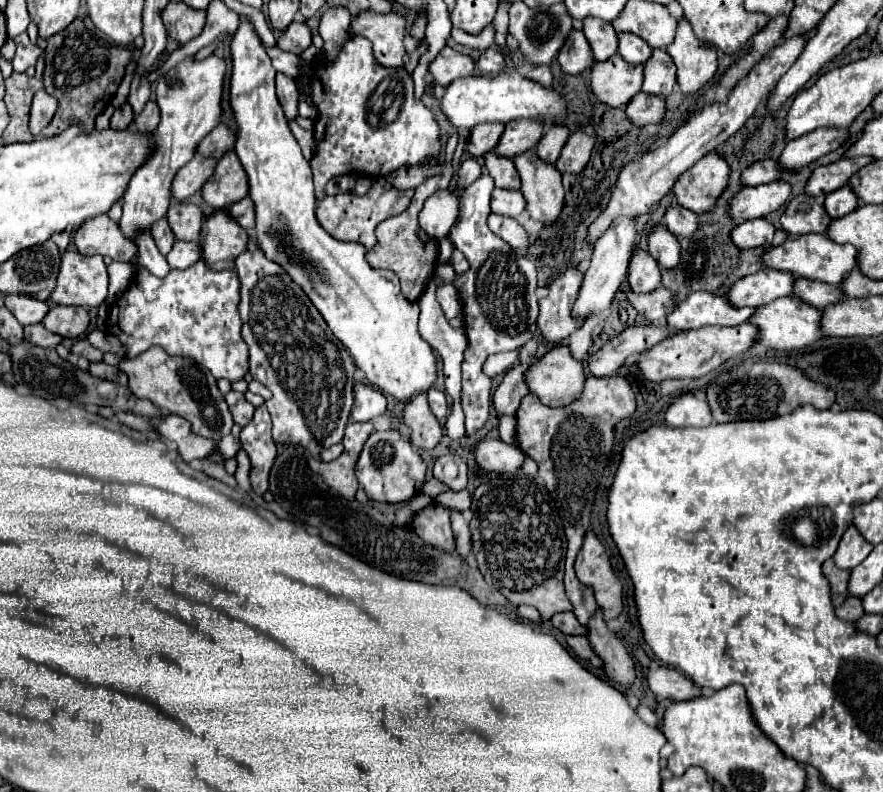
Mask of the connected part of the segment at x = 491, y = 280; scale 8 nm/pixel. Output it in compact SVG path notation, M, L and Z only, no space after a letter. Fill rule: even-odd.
M487 172L481 174L479 180L475 180L463 194L461 198L461 208L459 208L459 218L455 226L449 232L449 240L453 242L455 248L465 252L465 258L469 260L469 270L465 274L457 274L453 280L453 286L457 288L463 304L463 322L465 322L465 334L467 334L467 350L465 350L465 360L463 360L463 410L465 410L465 424L467 424L467 434L473 434L481 430L487 420L489 420L489 410L491 410L491 384L493 380L483 374L483 362L487 360L489 354L497 352L509 352L521 348L529 338L537 334L537 268L535 262L525 258L519 252L513 252L513 248L503 242L499 236L495 236L489 226L487 226L487 216L489 216L489 200L493 192L493 182Z

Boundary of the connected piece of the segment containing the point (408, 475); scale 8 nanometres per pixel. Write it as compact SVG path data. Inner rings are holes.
M397 430L373 432L367 438L363 452L357 460L357 478L361 488L367 492L371 500L389 502L389 504L401 504L417 496L425 484L425 470L427 470L427 464L413 450L411 440L399 434Z

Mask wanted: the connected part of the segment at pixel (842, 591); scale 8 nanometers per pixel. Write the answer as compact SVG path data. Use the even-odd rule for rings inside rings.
M829 558L825 564L823 564L823 574L829 578L831 582L831 588L833 588L833 604L835 606L841 606L845 602L845 598L849 596L849 590L847 590L847 584L849 584L849 570L839 570L835 566L835 562Z

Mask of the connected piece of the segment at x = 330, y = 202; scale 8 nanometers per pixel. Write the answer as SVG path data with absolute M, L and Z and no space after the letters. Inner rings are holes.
M382 176L374 179L373 188L365 196L355 194L337 194L337 196L325 196L317 206L317 220L319 224L337 240L349 240L359 242L367 250L371 250L377 242L375 238L375 226L383 222L387 216L395 216L405 211L413 197L414 191L402 192L396 188L384 189L385 179Z

